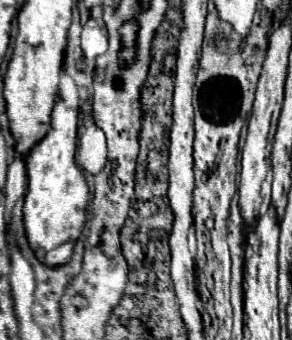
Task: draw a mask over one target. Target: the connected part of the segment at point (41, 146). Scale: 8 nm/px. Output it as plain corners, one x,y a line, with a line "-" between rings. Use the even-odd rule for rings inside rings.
58,97
50,117
50,131
30,149
26,157
28,173
28,193
24,201
26,237
36,257
50,267
62,265
70,259
74,241
80,237
86,225
86,205
90,199
90,189
82,169
74,159
78,141
76,135
78,121
80,121
78,107
70,109

